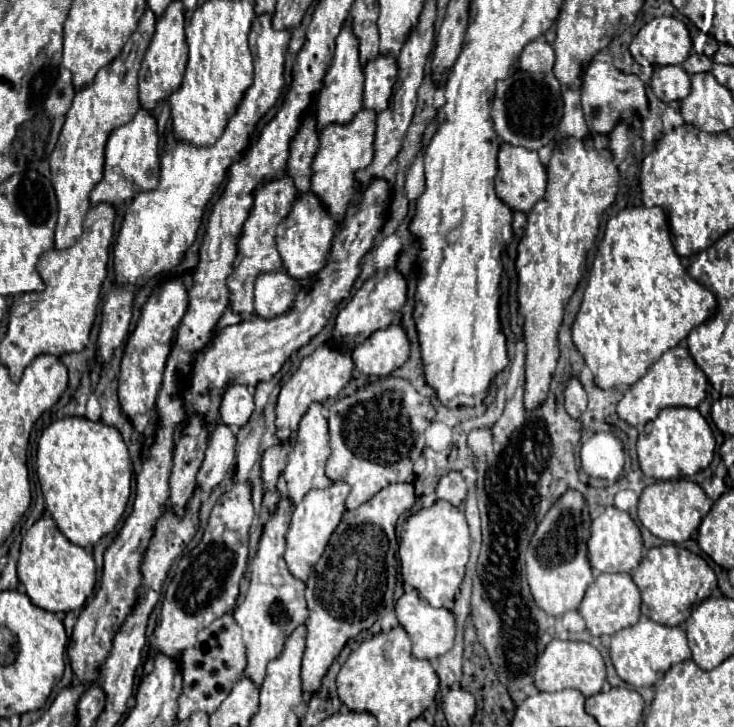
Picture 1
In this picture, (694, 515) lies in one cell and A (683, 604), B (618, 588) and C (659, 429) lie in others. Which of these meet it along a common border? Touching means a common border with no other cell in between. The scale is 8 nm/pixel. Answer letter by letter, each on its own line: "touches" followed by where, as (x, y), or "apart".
A: touches (674, 543)
B: apart
C: touches (672, 479)

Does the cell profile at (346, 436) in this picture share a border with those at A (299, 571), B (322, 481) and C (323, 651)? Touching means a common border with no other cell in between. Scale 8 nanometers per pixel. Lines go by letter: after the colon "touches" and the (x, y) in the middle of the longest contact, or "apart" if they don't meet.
A: touches (349, 491)
B: touches (330, 450)
C: touches (378, 492)

